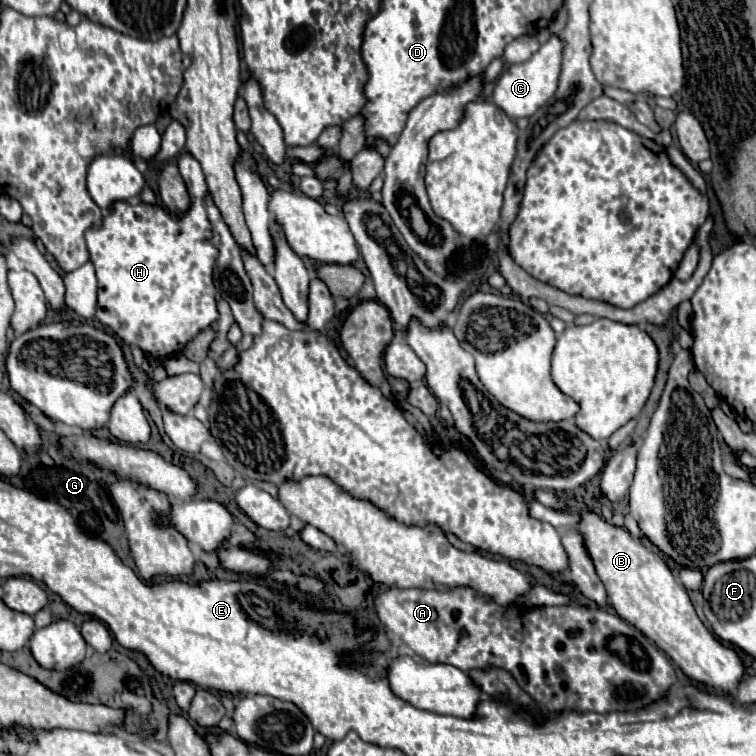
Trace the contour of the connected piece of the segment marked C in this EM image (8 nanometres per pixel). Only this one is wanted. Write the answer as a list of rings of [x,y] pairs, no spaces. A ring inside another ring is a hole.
[[[551,36],[549,42],[541,44],[541,48],[521,64],[509,64],[499,80],[495,82],[493,90],[493,100],[499,108],[507,112],[509,118],[523,118],[523,116],[533,116],[557,90],[559,82],[559,72],[561,72],[561,56],[563,56],[563,44],[557,36]]]

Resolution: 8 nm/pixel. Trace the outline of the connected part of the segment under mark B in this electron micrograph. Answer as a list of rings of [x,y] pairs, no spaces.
[[[593,512],[581,514],[579,530],[585,536],[585,546],[615,612],[655,642],[691,680],[733,694],[743,676],[743,664],[737,652],[721,644],[713,632],[703,626],[685,588],[675,582],[667,564],[645,548],[643,542],[631,538],[627,530],[607,524]]]

